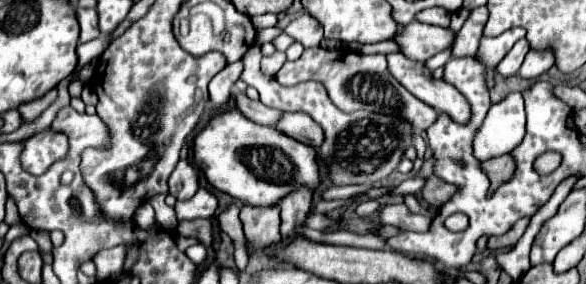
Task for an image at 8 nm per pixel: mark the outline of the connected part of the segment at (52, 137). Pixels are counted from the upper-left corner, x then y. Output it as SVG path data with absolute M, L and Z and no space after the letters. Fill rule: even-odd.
M42 130L26 140L20 160L26 172L42 174L48 170L50 164L64 158L66 152L68 152L68 138L64 134Z

